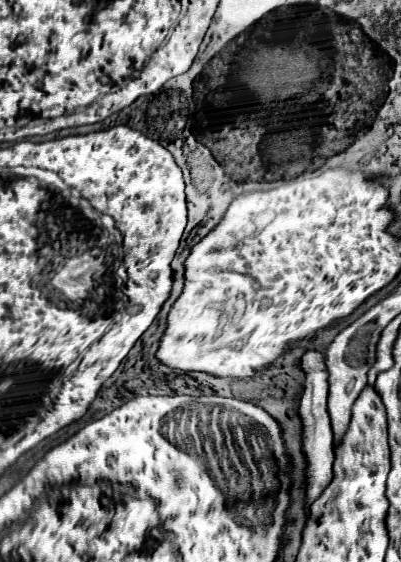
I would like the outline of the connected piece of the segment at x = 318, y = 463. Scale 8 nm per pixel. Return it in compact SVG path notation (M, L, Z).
M307 351L303 355L303 369L307 373L305 377L305 391L299 403L299 413L303 417L303 425L305 425L305 439L303 439L303 451L307 455L307 477L309 477L309 487L307 487L307 497L309 503L313 501L313 497L319 497L323 485L331 479L331 465L333 465L333 431L331 431L331 421L329 421L329 413L327 413L327 391L329 391L329 383L327 383L327 369L325 369L325 361L323 355L317 351Z

